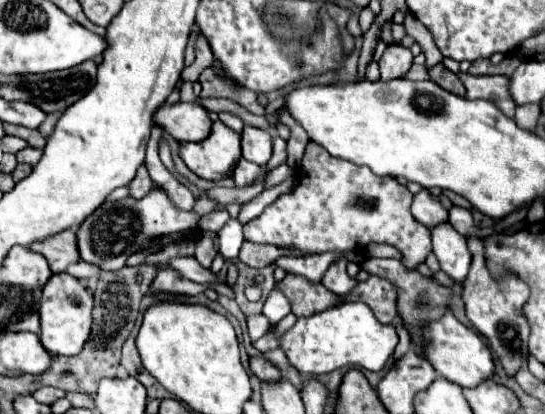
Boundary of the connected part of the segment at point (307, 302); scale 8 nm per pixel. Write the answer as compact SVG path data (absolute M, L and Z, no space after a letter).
M286 274L286 278L282 282L276 282L274 288L290 300L292 312L296 316L312 316L340 304L338 294L326 290L322 284L312 284L296 274Z

